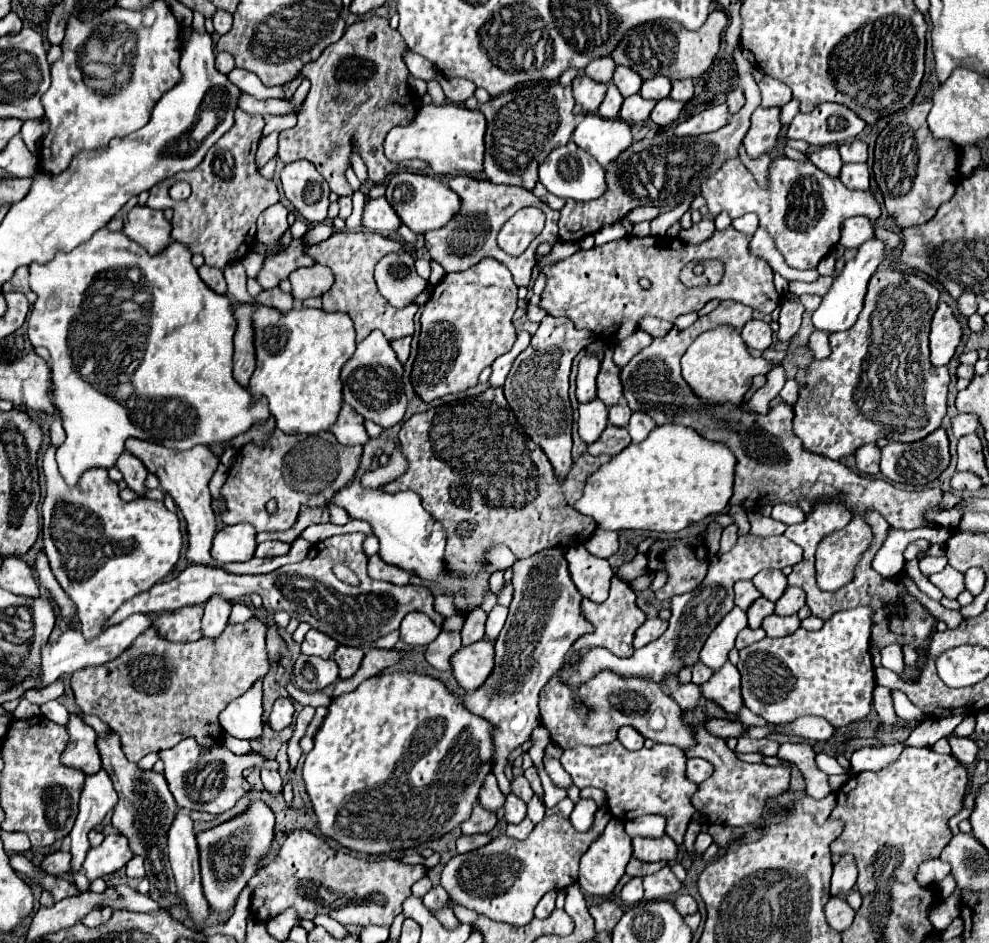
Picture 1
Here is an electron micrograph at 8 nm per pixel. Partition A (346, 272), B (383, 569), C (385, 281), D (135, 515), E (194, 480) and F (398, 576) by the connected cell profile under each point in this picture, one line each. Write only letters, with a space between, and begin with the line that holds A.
A
B F
C
D
E

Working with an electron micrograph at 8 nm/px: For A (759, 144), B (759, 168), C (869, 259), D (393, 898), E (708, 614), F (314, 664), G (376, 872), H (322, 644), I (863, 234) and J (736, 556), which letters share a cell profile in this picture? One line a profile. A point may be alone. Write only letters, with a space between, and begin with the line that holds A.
A
B
C
D G
E J
F
H
I

